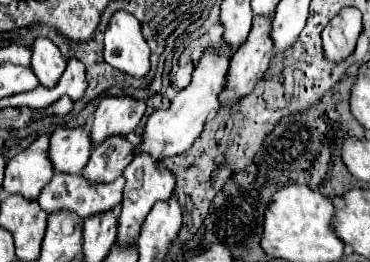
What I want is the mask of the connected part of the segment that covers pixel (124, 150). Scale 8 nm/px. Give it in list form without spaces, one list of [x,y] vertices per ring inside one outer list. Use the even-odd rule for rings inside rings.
[[[110,137],[100,147],[92,149],[90,161],[84,167],[84,179],[92,183],[112,183],[132,161],[134,147],[126,141],[126,137]]]

